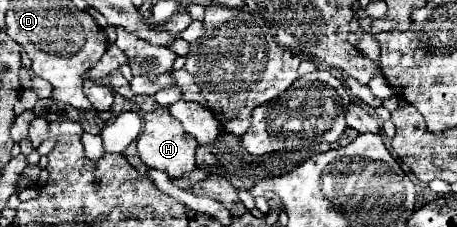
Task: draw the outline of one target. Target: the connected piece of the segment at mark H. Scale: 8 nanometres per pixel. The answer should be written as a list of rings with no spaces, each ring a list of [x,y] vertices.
[[[144,95],[144,124],[139,140],[137,140],[137,154],[139,158],[155,170],[167,172],[171,178],[181,178],[195,170],[195,150],[197,140],[181,128],[180,122],[174,118],[168,108],[159,106],[152,98]]]

